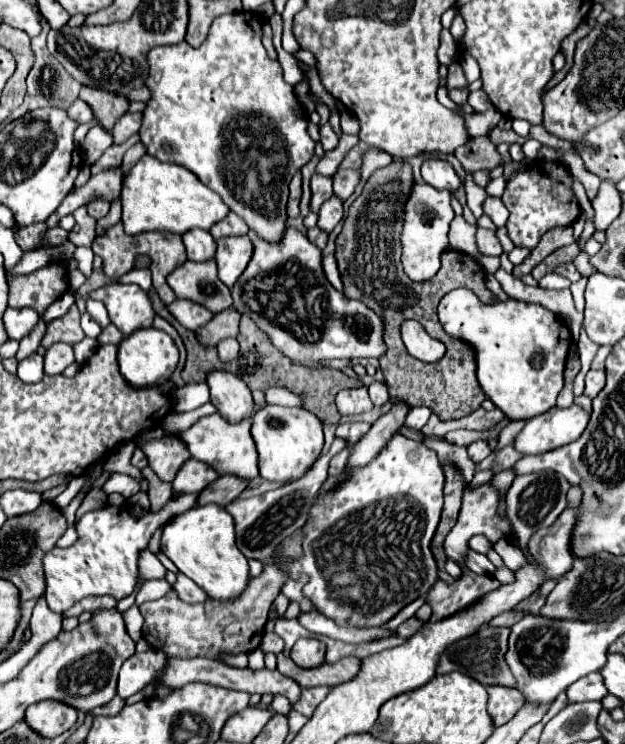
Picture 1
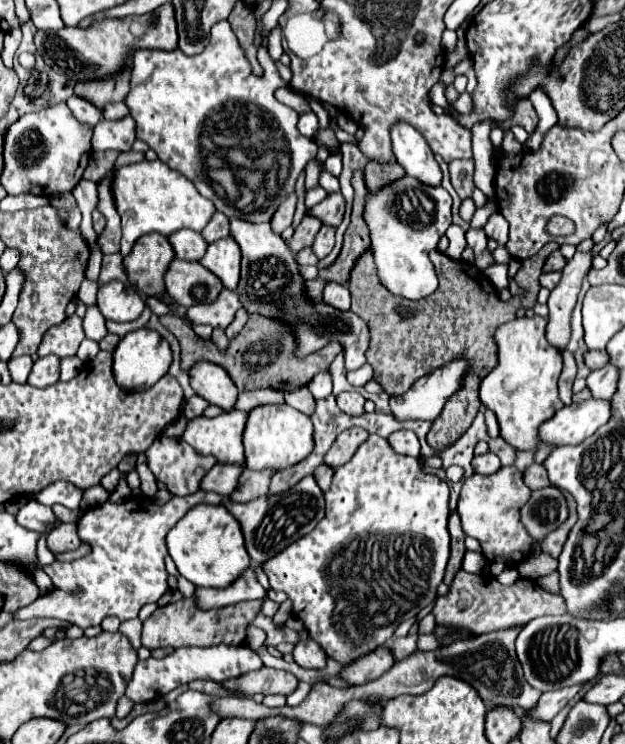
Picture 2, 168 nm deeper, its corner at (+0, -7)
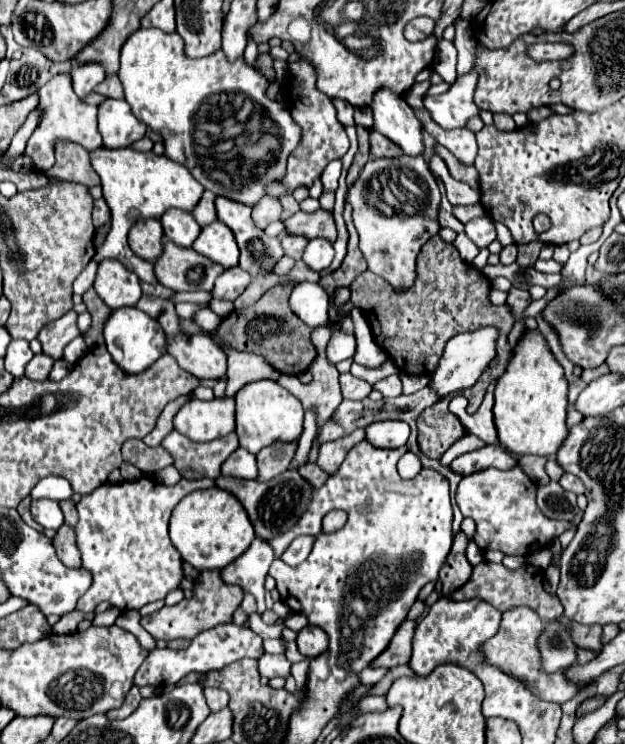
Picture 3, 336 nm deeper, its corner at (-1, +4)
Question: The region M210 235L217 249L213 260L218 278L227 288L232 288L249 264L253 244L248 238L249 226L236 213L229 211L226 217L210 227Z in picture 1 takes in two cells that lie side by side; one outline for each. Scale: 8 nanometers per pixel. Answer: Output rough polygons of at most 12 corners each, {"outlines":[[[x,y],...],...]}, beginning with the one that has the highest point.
{"outlines":[[[236,213],[210,227],[214,241],[226,236],[247,235],[249,226]],[[248,235],[218,238],[213,260],[231,289],[250,262]]]}

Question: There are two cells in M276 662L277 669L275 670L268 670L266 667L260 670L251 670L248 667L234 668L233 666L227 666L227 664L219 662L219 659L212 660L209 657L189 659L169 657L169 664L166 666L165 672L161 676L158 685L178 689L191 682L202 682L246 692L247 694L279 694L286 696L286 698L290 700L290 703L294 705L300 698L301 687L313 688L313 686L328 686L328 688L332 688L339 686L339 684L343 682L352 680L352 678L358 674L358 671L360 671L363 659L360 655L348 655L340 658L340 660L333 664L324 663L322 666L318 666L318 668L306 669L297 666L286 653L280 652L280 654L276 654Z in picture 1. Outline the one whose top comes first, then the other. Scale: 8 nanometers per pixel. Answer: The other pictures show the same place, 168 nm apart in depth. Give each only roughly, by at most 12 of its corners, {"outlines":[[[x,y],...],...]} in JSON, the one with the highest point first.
{"outlines":[[[286,653],[276,654],[280,674],[303,688],[332,688],[360,671],[360,655],[348,655],[318,668],[297,666]],[[169,657],[158,685],[191,682],[294,705],[301,686],[278,669],[234,668],[209,657]]]}

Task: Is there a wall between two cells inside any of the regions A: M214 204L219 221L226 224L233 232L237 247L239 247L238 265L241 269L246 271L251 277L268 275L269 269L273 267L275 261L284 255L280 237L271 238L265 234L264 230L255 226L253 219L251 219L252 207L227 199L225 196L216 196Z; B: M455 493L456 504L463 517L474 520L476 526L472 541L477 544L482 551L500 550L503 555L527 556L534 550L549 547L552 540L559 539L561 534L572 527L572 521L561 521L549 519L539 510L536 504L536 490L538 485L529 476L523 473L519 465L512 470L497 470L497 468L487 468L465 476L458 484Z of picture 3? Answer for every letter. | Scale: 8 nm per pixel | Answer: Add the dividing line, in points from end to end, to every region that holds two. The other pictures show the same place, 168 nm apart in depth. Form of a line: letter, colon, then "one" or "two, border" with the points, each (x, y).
A: one
B: one

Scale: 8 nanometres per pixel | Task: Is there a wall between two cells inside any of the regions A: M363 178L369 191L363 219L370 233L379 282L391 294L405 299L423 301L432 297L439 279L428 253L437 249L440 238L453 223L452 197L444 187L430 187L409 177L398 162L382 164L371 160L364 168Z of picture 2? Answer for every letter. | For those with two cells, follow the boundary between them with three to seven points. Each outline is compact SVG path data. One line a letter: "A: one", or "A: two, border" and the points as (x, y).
A: two, border (407, 174), (388, 184), (369, 194)

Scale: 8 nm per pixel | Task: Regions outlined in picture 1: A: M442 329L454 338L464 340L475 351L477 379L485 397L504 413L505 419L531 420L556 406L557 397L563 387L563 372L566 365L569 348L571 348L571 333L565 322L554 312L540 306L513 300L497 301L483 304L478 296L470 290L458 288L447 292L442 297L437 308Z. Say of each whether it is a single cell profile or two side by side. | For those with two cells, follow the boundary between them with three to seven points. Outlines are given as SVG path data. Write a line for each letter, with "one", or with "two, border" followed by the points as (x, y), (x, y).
A: one

